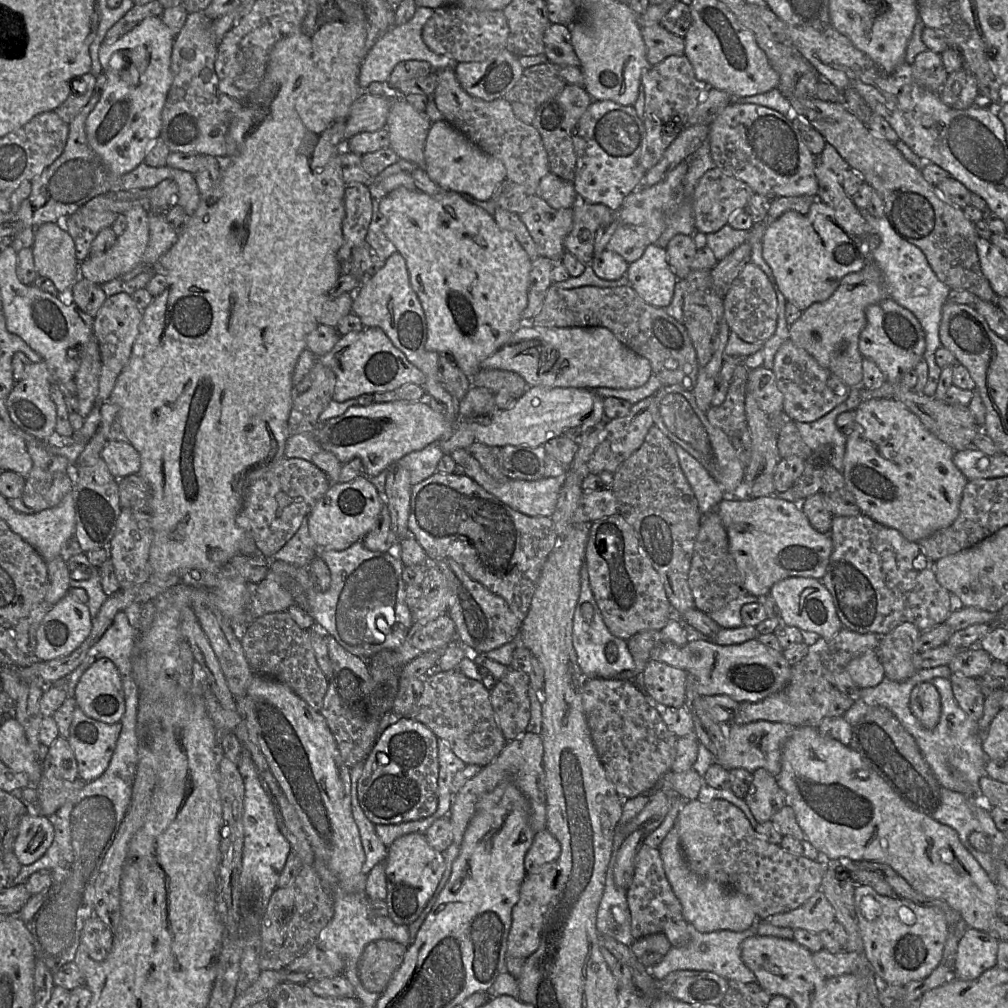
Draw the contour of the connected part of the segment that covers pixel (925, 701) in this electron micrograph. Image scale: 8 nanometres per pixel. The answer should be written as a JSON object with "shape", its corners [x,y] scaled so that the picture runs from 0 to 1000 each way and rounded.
{"shape":[[[923,676],[914,677],[905,684],[903,703],[917,721],[925,723],[931,718],[934,708],[934,692]]]}

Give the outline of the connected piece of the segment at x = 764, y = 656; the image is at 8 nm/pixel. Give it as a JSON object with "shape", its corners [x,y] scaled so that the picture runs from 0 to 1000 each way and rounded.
{"shape":[[[750,634],[722,641],[699,635],[683,636],[679,641],[658,636],[646,645],[645,655],[661,658],[689,671],[695,690],[722,690],[731,697],[752,696],[774,687],[783,677],[786,662],[776,648],[761,643]]]}

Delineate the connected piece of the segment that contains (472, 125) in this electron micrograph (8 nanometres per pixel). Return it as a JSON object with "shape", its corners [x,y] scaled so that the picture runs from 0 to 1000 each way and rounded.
{"shape":[[[447,67],[431,70],[434,76],[434,85],[431,91],[431,100],[434,108],[445,123],[460,133],[467,141],[481,152],[495,158],[501,168],[502,177],[520,187],[523,193],[532,192],[533,186],[538,176],[545,172],[544,155],[533,128],[528,123],[515,119],[509,112],[507,102],[500,96],[481,100],[465,94],[456,84]]]}

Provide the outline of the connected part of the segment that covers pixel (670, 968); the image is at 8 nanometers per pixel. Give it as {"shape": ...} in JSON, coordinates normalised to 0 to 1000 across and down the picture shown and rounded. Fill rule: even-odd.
{"shape":[[[750,908],[746,918],[736,925],[709,924],[704,926],[695,926],[687,917],[682,916],[682,924],[686,930],[685,937],[678,940],[666,939],[656,954],[641,961],[652,972],[670,963],[684,962],[705,964],[720,972],[729,972],[738,976],[751,975],[751,970],[735,950],[735,937],[741,931],[751,928],[755,914]],[[696,937],[700,938],[699,943],[694,941]]]}

